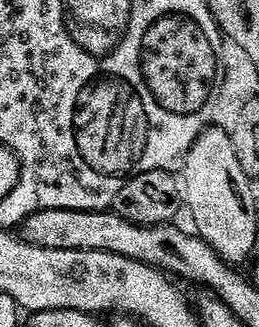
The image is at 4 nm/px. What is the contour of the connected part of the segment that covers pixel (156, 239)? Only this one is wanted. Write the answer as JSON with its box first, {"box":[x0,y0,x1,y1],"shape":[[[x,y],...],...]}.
{"box":[17,210,228,288],"shape":[[[42,210],[30,214],[18,227],[17,234],[23,241],[41,248],[108,250],[138,262],[146,262],[172,275],[180,274],[183,278],[200,282],[205,288],[208,284],[217,284],[217,268],[226,268],[228,265],[208,242],[194,233],[191,235],[178,230],[175,224],[139,226],[119,214],[103,210]]]}

